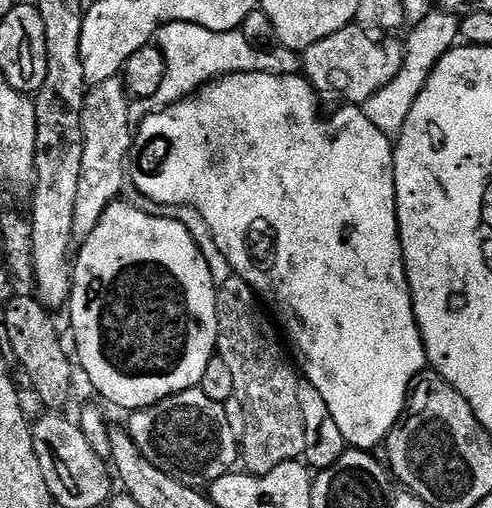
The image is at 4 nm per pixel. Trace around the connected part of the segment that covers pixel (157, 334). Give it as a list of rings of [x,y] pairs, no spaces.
[[[115,202],[109,205],[102,214],[101,220],[93,232],[79,245],[80,257],[75,257],[72,273],[72,292],[70,309],[72,308],[72,336],[76,340],[76,350],[80,364],[95,390],[110,403],[133,412],[140,408],[149,408],[168,397],[176,396],[186,389],[199,385],[208,367],[208,362],[217,355],[216,339],[220,333],[218,326],[218,306],[216,294],[218,286],[210,274],[210,266],[206,266],[206,258],[202,258],[202,250],[194,242],[190,230],[182,226],[178,218],[171,220],[171,215],[155,216],[142,209],[136,209],[129,202]]]

